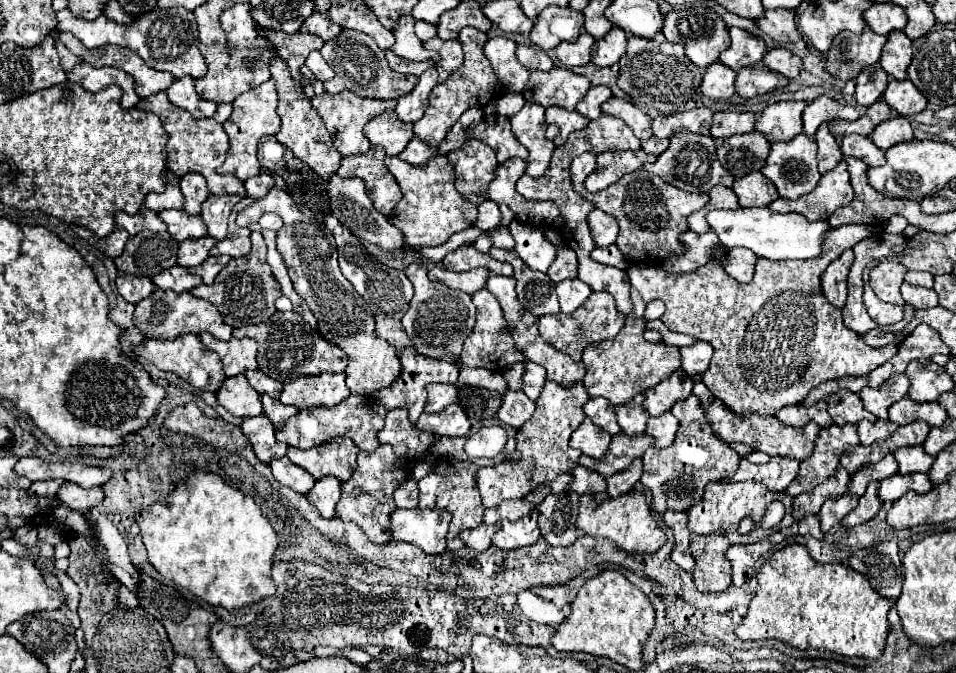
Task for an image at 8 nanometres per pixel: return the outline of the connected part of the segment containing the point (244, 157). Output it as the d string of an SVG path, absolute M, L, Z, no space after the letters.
M273 79L261 83L259 87L247 91L247 93L241 93L233 101L233 113L223 123L223 129L229 135L229 151L227 151L225 163L219 167L221 175L235 175L241 181L247 181L249 177L259 175L261 165L257 161L257 141L263 135L275 135L281 127L281 119L275 109L277 109L277 91L275 91Z

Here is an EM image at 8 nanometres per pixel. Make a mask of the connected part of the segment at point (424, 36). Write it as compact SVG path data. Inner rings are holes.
M417 21L417 23L415 23L415 33L417 33L417 37L425 43L425 41L429 41L431 37L437 35L437 27L435 27L433 23L427 23L427 21Z

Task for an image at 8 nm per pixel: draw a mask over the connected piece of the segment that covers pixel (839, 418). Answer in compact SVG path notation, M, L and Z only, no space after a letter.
M839 391L831 397L827 397L827 411L833 417L835 425L847 425L847 423L859 423L863 419L875 421L877 417L869 411L865 411L861 397L851 391Z

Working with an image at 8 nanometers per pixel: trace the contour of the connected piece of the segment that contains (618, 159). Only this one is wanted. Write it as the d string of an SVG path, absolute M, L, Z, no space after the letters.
M643 149L601 153L597 157L597 169L585 180L587 190L591 193L600 191L623 177L625 173L633 173L653 159L655 157L647 155Z

